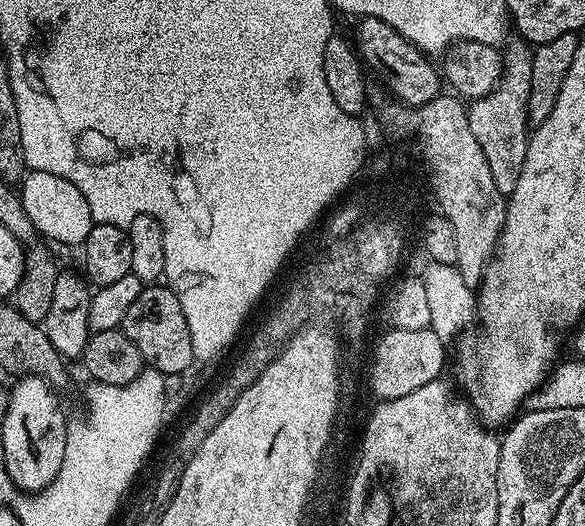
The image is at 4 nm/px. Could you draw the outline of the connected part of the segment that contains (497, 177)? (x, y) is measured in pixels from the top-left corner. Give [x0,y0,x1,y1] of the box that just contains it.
[468,40,534,196]

